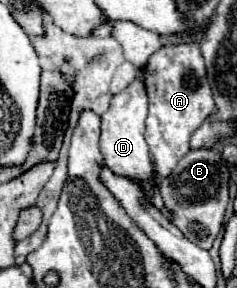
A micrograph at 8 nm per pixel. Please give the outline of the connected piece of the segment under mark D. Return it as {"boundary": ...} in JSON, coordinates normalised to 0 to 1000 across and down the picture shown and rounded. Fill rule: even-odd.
{"boundary":[[[570,278],[519,319],[468,340],[460,382],[426,403],[426,535],[443,576],[477,604],[536,604],[536,618],[570,618],[570,632],[603,632],[603,688],[637,701],[654,653],[654,576],[612,493],[612,417],[620,417],[612,292]]]}

